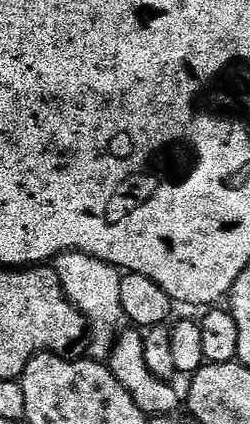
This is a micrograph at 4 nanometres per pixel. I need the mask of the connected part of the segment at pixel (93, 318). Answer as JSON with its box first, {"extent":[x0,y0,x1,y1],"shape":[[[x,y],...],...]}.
{"extent":[53,255,125,359],"shape":[[[64,255],[54,262],[53,268],[56,273],[54,276],[67,300],[87,320],[91,341],[90,356],[95,359],[110,358],[120,332],[119,324],[125,321],[121,311],[121,283],[124,274],[104,261],[82,255]]]}

